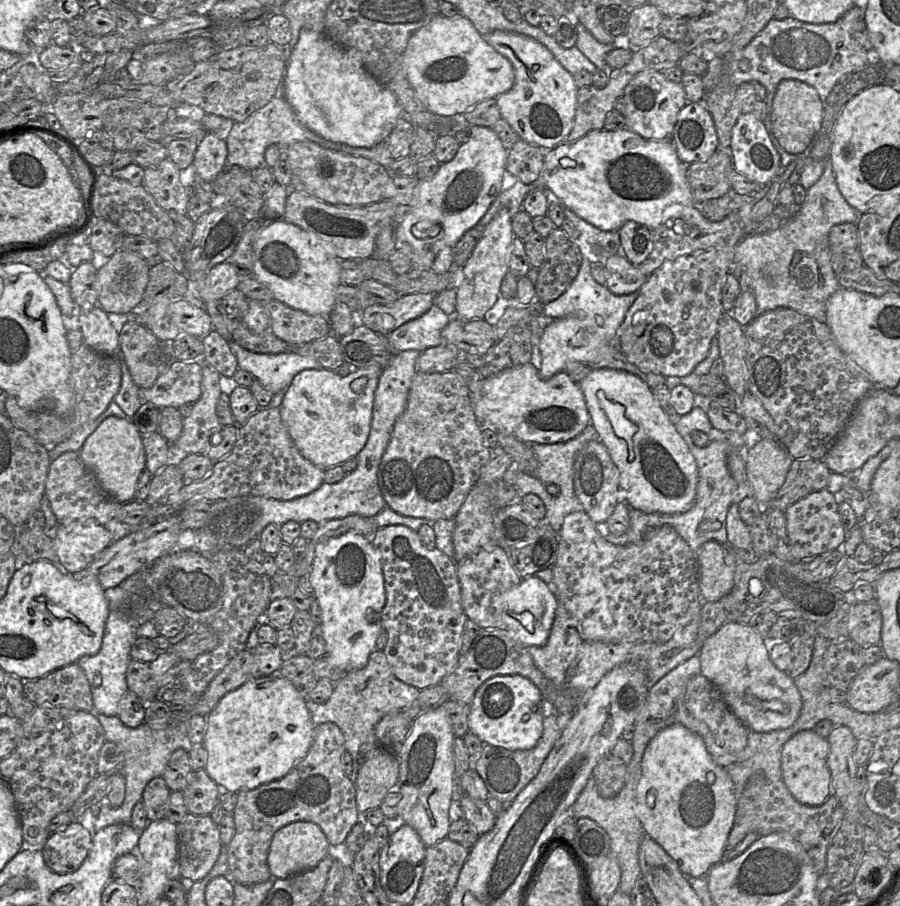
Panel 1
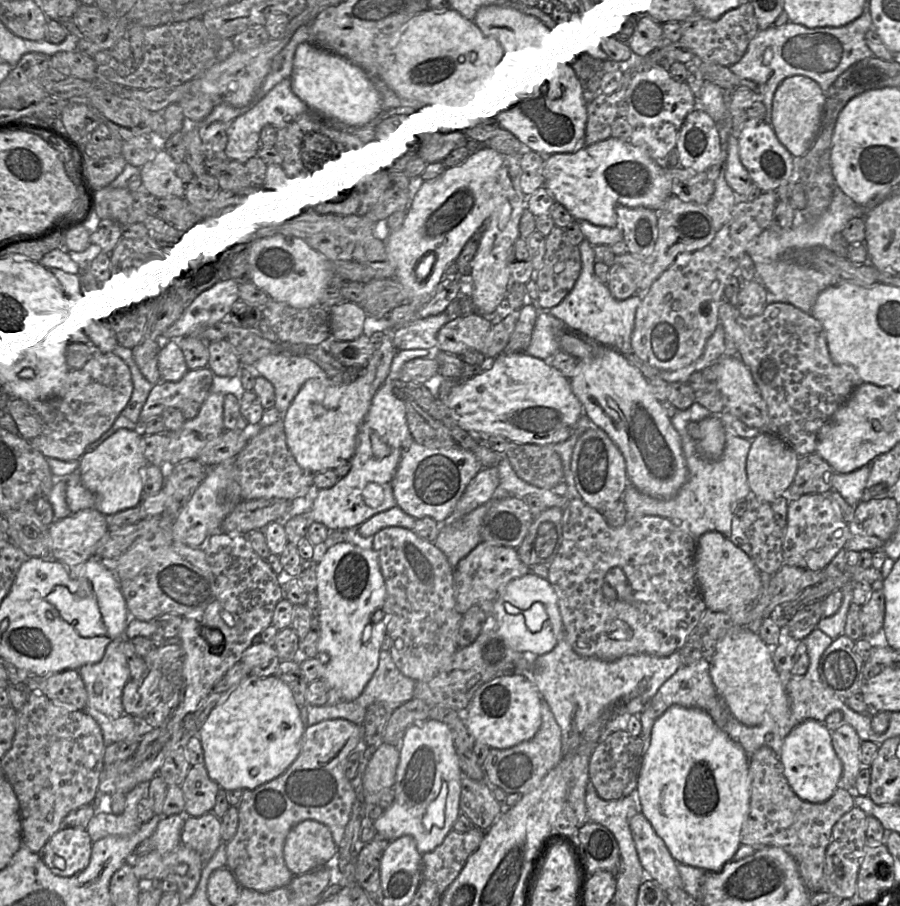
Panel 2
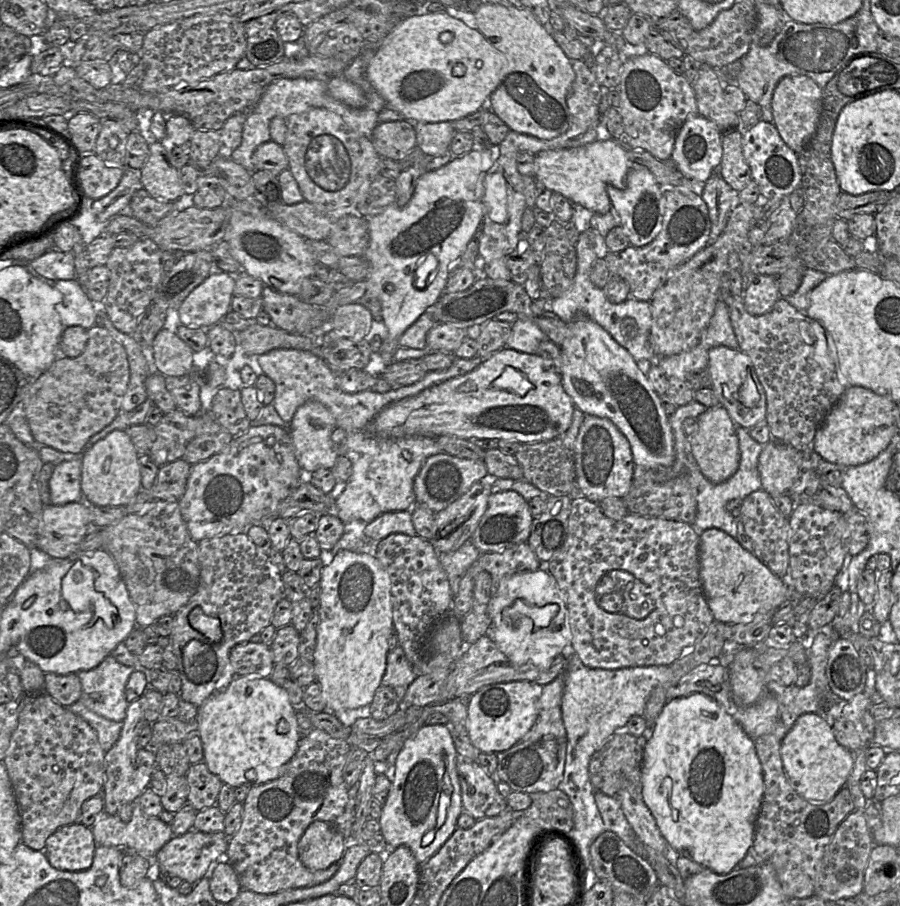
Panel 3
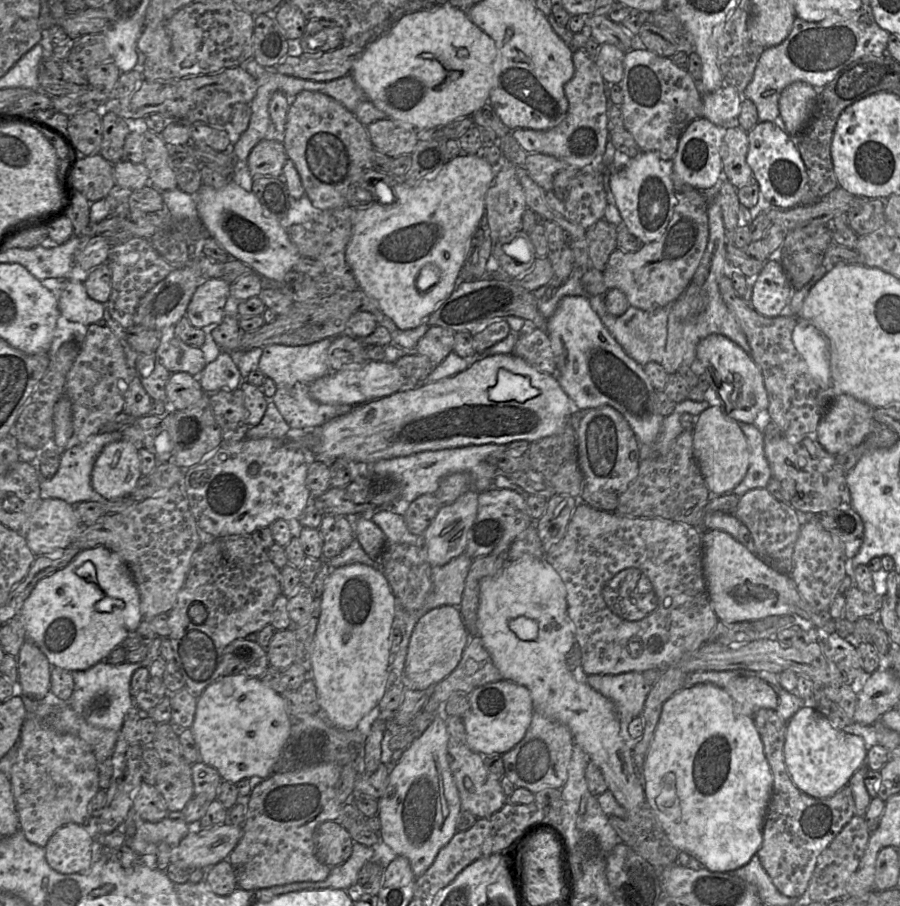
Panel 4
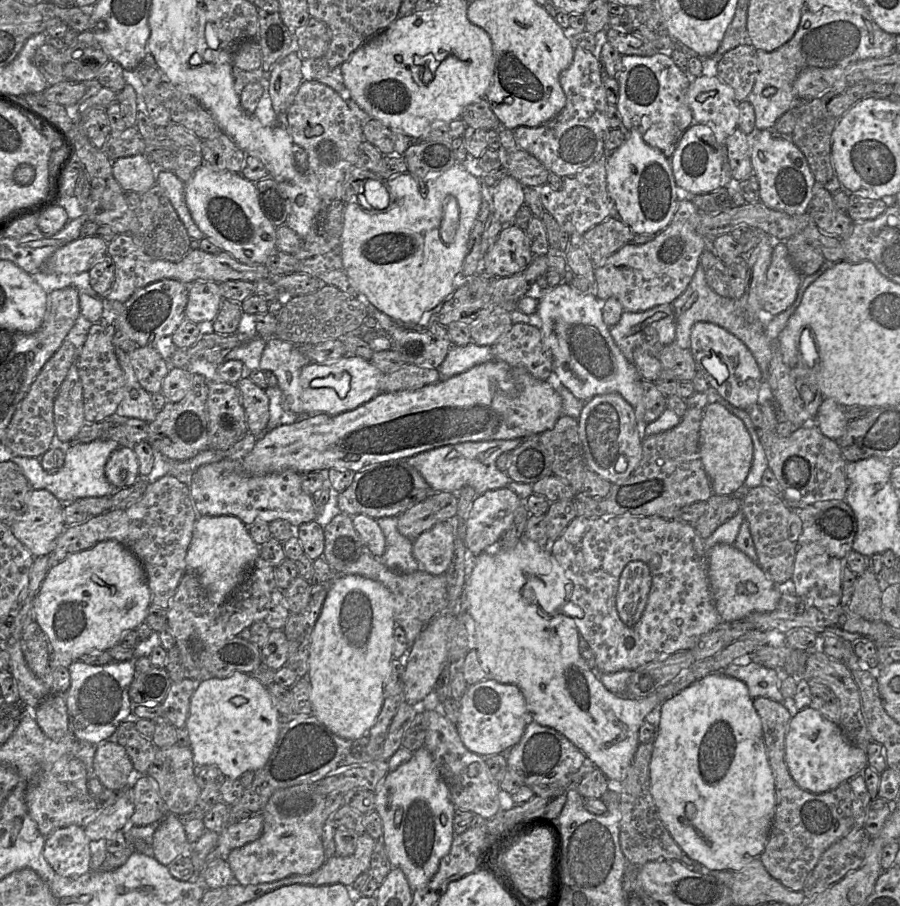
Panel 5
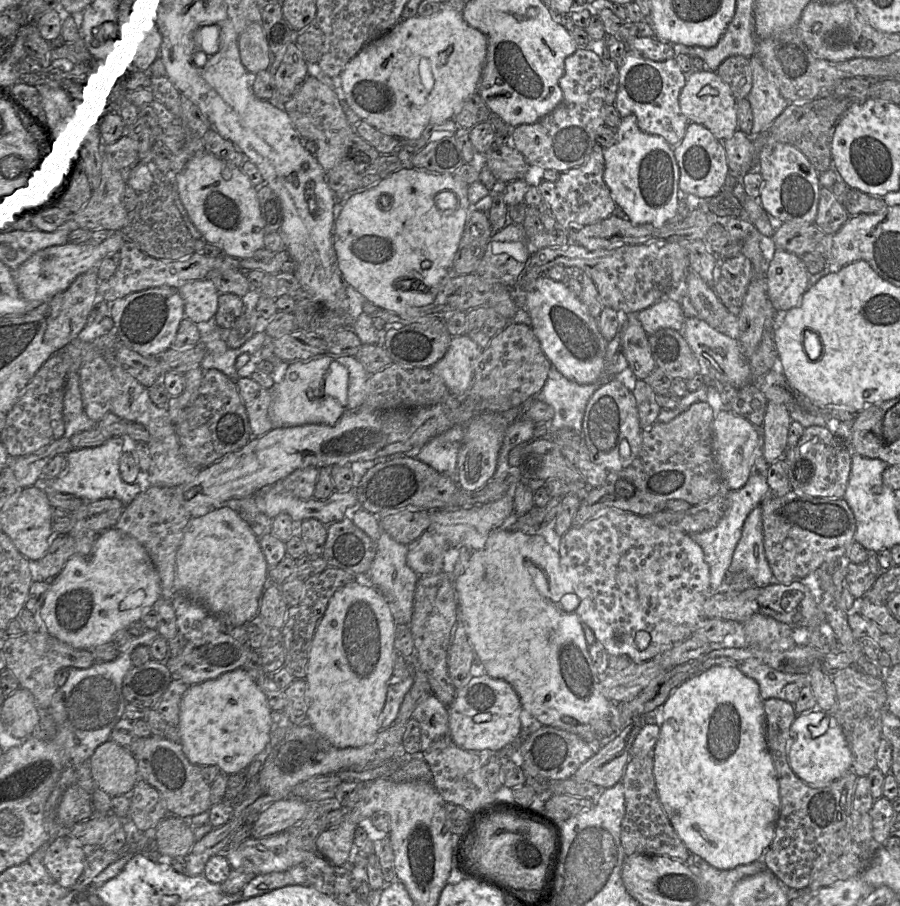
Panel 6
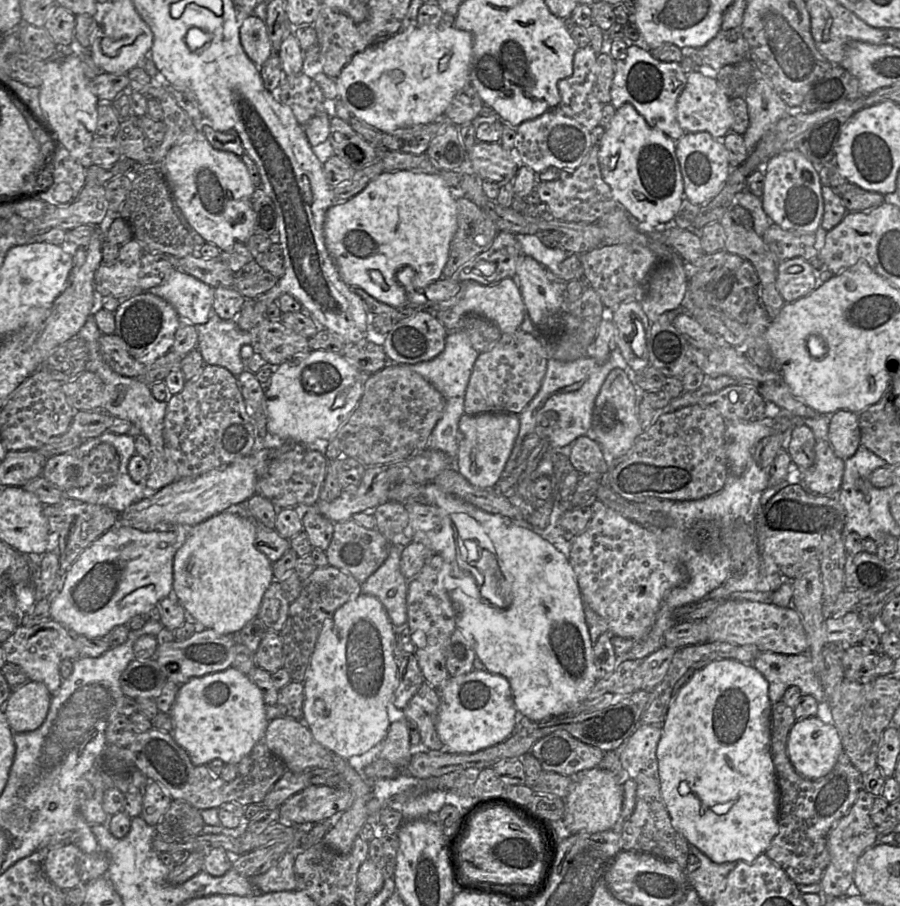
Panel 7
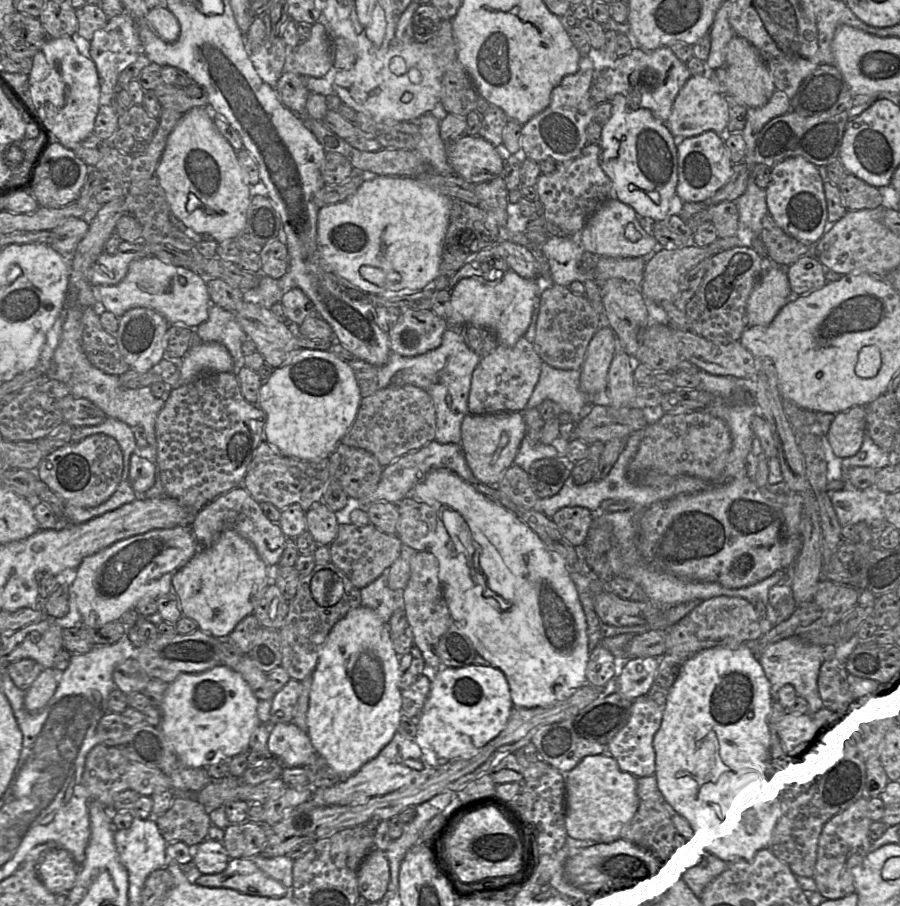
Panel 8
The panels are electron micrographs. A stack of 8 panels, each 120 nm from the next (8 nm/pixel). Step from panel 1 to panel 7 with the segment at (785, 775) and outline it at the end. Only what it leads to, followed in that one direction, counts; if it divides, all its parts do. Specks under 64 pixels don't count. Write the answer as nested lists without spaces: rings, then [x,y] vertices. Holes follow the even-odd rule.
[[[817,715],[796,720],[787,739],[787,753],[794,769],[804,778],[818,780],[827,775],[843,751],[835,725],[826,715]]]

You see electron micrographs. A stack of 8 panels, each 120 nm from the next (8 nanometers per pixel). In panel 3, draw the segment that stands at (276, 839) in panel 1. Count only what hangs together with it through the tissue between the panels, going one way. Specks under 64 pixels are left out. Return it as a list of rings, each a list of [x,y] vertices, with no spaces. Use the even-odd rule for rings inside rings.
[[[317,820],[299,839],[298,855],[306,868],[325,870],[342,859],[347,845],[347,840],[333,824]]]

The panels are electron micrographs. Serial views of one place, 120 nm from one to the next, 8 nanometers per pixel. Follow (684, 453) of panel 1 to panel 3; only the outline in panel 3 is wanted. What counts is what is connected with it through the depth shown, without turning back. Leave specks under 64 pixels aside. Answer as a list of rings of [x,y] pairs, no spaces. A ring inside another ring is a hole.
[[[581,316],[568,323],[568,336],[560,347],[565,392],[585,415],[611,420],[628,439],[635,466],[649,469],[670,466],[674,440],[669,416],[645,369],[598,323]]]

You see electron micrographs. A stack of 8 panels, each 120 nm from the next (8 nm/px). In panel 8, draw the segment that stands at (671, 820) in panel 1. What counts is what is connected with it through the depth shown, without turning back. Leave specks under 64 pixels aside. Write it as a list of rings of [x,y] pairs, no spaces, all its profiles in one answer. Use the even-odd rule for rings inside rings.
[[[748,644],[704,649],[689,657],[683,664],[664,707],[661,727],[654,737],[656,755],[654,776],[663,802],[673,815],[678,815],[685,821],[691,833],[702,845],[724,861],[735,858],[752,859],[759,850],[768,848],[779,815],[778,785],[770,738],[772,703],[771,684],[759,662],[758,655]]]

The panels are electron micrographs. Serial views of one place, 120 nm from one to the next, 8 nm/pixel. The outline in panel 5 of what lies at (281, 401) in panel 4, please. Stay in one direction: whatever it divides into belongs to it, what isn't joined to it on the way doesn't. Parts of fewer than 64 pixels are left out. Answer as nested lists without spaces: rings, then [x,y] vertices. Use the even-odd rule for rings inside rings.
[[[270,337],[262,353],[259,369],[271,371],[277,377],[278,387],[284,396],[285,409],[300,416],[308,416],[304,415],[302,409],[300,375],[302,368],[310,363],[310,360],[303,347]]]

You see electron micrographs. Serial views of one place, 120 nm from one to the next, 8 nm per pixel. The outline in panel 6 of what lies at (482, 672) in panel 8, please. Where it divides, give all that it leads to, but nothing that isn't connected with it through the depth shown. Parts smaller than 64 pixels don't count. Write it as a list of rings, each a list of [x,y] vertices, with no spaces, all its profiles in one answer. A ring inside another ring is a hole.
[[[486,673],[472,677],[461,689],[457,690],[456,697],[448,707],[449,728],[453,742],[469,751],[479,754],[500,752],[510,744],[518,746],[523,740],[520,737],[520,713],[523,710],[520,699],[513,687],[506,681],[495,679]]]

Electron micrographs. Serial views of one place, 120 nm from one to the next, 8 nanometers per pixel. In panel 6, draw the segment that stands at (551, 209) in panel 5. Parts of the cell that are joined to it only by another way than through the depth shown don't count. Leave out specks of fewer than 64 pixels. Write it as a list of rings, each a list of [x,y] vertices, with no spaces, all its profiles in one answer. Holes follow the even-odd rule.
[[[596,143],[584,164],[560,173],[555,182],[544,180],[537,187],[543,202],[550,208],[559,227],[566,231],[571,228],[581,228],[613,215],[616,204],[604,182],[604,169],[603,147]]]

